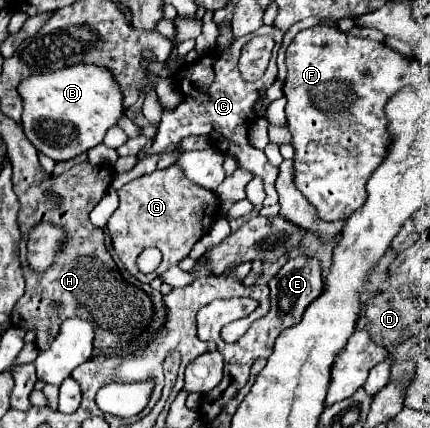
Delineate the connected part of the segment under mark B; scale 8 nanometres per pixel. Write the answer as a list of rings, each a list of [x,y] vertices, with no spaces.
[[[68,66],[48,74],[34,74],[20,82],[22,130],[38,152],[54,162],[72,160],[104,140],[108,128],[116,126],[122,110],[122,92],[112,72],[100,66]]]

